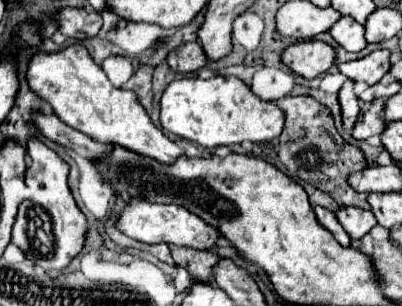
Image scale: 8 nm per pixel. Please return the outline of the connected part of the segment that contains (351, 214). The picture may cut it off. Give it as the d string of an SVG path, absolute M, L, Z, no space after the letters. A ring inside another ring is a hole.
M340 207L336 211L336 217L352 239L364 237L376 225L372 211L364 211L360 207Z

